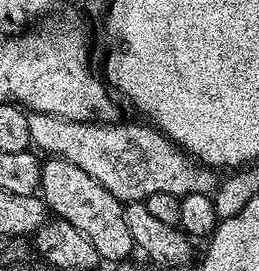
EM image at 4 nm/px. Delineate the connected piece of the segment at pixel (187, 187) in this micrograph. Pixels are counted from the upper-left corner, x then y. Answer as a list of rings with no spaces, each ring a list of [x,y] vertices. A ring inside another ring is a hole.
[[[32,111],[27,120],[27,129],[31,131],[32,145],[42,155],[62,158],[67,160],[67,164],[75,164],[75,168],[83,168],[83,172],[87,172],[91,180],[103,184],[103,188],[107,188],[107,192],[111,192],[111,196],[118,198],[122,204],[144,202],[147,196],[155,192],[167,192],[171,196],[183,199],[189,194],[209,194],[214,189],[215,174],[210,167],[202,166],[200,162],[190,158],[180,146],[169,141],[160,130],[142,124],[140,121],[137,122],[117,122],[112,126],[109,120],[80,122],[63,120],[63,116],[55,116],[47,112]]]

